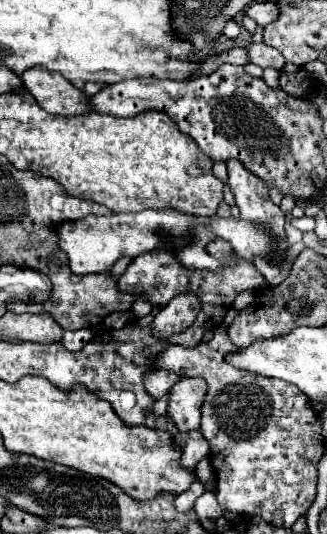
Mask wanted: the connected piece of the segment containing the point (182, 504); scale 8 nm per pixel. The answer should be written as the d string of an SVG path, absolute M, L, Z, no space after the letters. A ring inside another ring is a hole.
M194 482L190 490L186 490L184 494L180 494L176 500L174 500L174 506L178 512L186 512L186 510L192 510L194 508L194 502L198 496L204 494L204 488L200 482Z

